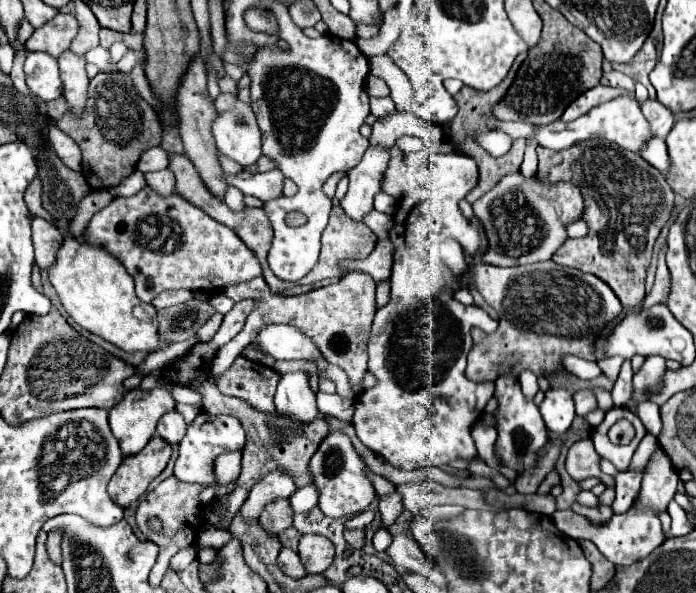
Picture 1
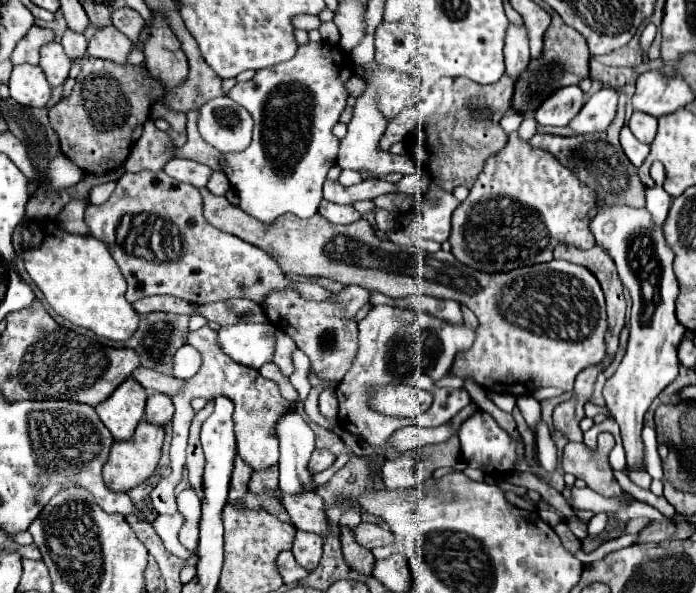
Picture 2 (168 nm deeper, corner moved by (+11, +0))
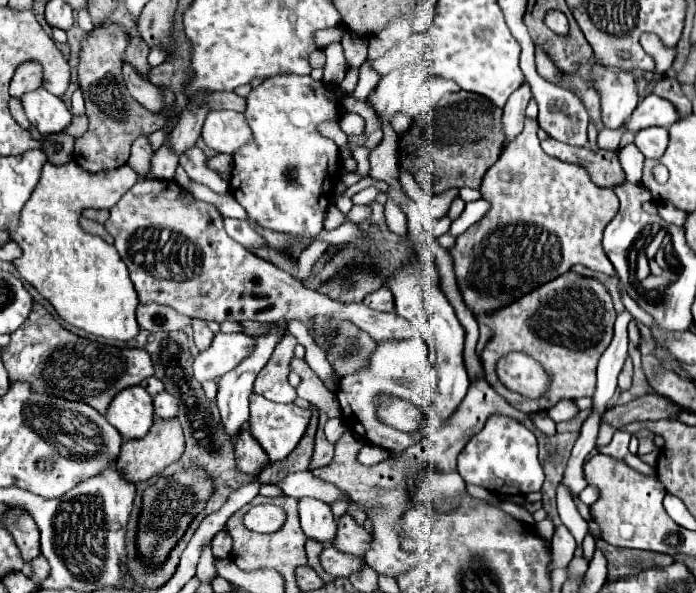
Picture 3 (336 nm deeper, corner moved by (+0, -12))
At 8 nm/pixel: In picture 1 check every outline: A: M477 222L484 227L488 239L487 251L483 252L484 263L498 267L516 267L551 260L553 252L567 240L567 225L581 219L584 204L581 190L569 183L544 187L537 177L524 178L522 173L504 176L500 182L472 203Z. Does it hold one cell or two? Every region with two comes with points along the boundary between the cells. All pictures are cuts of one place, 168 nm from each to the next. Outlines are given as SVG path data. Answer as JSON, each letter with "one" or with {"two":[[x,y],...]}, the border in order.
{"A":"one"}

